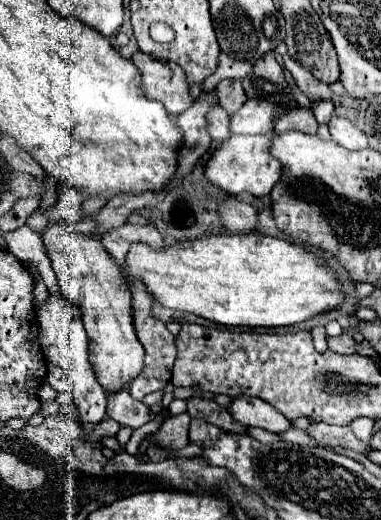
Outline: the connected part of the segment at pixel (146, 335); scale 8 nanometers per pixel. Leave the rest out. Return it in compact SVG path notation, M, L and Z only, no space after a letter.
M123 272L123 278L125 282L129 284L131 292L133 292L133 322L135 322L135 330L137 330L137 336L147 352L145 356L145 368L141 370L141 374L131 382L129 386L129 394L137 400L143 400L149 392L157 392L157 390L163 390L165 384L171 380L171 370L173 370L173 362L175 362L175 354L177 354L177 346L175 346L175 336L165 328L165 324L157 318L151 316L151 302L153 298L145 292L143 284L141 282L133 282L133 280L127 280L125 272Z

